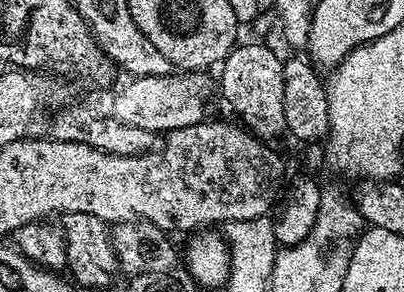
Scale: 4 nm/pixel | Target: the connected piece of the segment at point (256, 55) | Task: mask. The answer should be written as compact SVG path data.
M251 40L243 46L237 44L232 47L231 52L224 57L220 70L220 82L218 78L218 90L224 93L224 98L228 101L228 106L237 114L239 125L243 126L248 133L261 140L273 140L279 134L286 131L286 111L283 102L282 68L284 58L276 55L270 47L264 46L263 41Z

